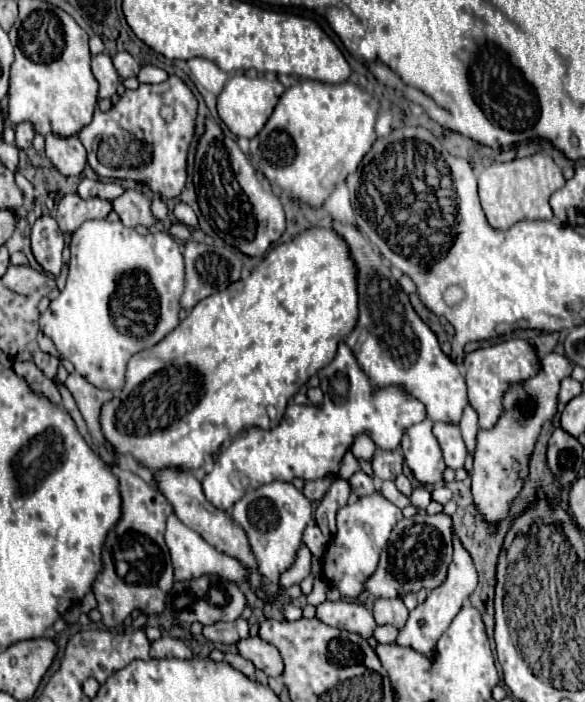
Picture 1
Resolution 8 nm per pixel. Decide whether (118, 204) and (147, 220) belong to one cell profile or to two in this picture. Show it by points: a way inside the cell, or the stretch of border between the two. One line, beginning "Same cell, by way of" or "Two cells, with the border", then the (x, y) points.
Same cell, by way of (145, 220)

